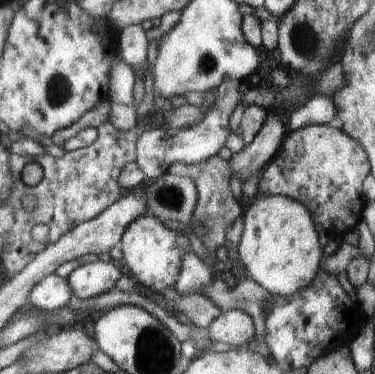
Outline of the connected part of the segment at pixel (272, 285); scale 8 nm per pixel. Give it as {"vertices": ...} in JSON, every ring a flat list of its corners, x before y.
{"vertices":[[258,194,249,205,245,206,244,211,244,230,238,239,238,254,241,266,245,266,249,278,274,297,287,297,310,286,320,270,324,255,308,207,286,196]]}

